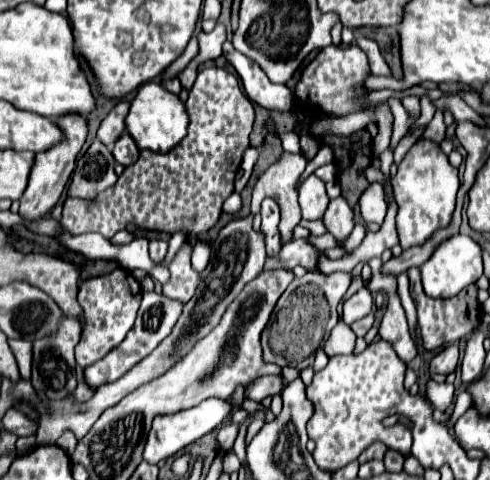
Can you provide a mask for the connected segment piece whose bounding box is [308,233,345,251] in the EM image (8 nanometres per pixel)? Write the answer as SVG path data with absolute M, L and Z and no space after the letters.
M326 233L319 237L310 235L308 240L312 245L314 245L320 251L337 247L339 245L344 245L344 242L345 242L343 241L343 243L337 243L336 239L330 233Z

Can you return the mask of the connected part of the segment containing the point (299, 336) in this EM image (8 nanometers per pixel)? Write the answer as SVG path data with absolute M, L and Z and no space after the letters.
M307 271L303 277L295 277L273 309L271 321L267 325L267 335L261 337L263 361L277 363L281 367L289 365L299 371L311 365L315 351L325 345L331 329L337 325L337 305L347 293L351 281L351 271L337 271L331 275Z

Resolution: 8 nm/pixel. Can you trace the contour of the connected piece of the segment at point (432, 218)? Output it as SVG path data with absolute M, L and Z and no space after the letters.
M419 139L399 163L397 175L391 179L393 199L397 203L397 235L399 245L409 249L411 245L425 243L437 229L447 227L455 209L455 195L459 191L459 173L441 151L439 143Z

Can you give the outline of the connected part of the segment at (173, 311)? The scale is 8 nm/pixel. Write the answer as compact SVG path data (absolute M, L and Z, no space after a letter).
M143 293L143 301L141 301L141 313L133 325L133 329L127 333L127 337L121 341L121 345L117 345L111 353L107 353L107 357L99 359L95 365L89 365L83 369L83 381L87 383L89 389L97 389L99 385L117 381L119 377L123 377L133 365L137 365L143 357L147 357L175 327L175 321L181 315L181 303L163 297L161 293Z

